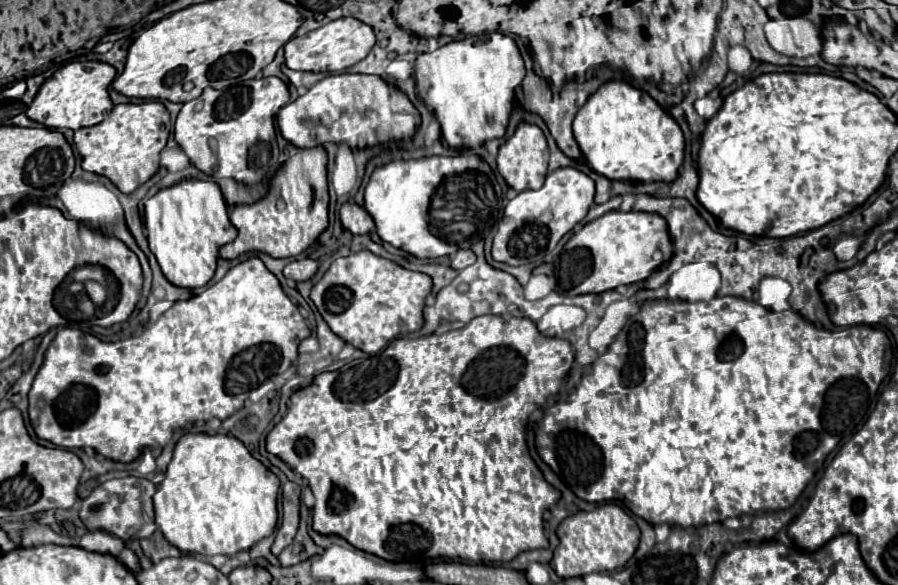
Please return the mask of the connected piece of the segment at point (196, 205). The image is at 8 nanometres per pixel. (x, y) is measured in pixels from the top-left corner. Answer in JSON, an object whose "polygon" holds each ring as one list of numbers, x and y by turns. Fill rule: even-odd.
{"polygon":[[184,179,150,197,144,203,144,225,150,251,156,255,162,273,176,287,204,287,214,277,220,247,238,235,228,219,218,183,200,179]]}

